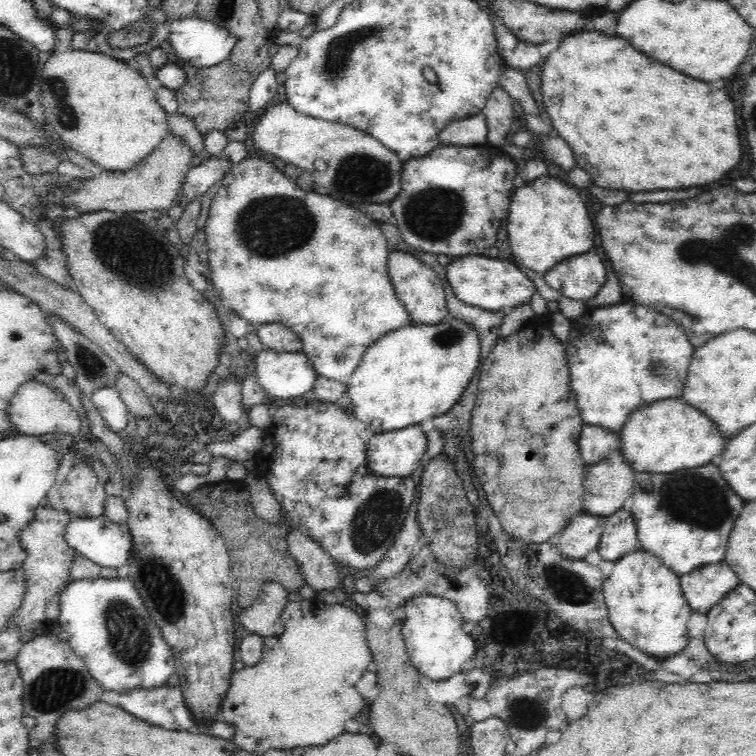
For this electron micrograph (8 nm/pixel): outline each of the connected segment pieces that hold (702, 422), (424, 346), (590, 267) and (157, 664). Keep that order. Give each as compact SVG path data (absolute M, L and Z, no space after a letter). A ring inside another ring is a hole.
M683 398L654 401L646 405L646 408L636 410L618 436L619 449L636 474L642 472L670 474L684 468L706 466L714 458L720 460L725 444L729 441L720 436L720 431L710 417L688 406Z
M447 316L438 324L406 324L378 338L364 353L360 364L347 380L347 391L354 406L353 417L364 422L375 435L421 425L426 418L438 418L450 412L474 373L482 366L478 331L467 322Z
M590 251L554 265L544 273L544 278L548 286L561 292L562 296L586 302L604 286L606 269L600 256Z
M72 580L58 594L59 624L70 635L69 645L104 690L160 688L175 672L174 655L160 628L150 620L130 580Z

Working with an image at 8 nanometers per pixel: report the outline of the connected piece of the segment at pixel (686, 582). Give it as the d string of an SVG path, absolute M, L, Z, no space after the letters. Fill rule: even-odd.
M721 560L680 575L680 584L690 608L700 614L707 614L714 604L718 604L740 584L740 580L732 572L732 567Z

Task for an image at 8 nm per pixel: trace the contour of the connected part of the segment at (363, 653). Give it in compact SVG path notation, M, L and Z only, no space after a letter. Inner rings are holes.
M302 599L300 601L290 601L281 614L284 621L284 632L280 636L268 636L263 637L263 655L255 664L251 667L244 667L239 671L235 671L231 676L231 683L224 702L222 702L222 709L219 710L220 717L226 722L229 722L234 728L235 733L231 738L231 741L239 746L242 750L249 752L250 754L264 754L266 750L274 748L292 749L296 746L300 748L304 747L319 747L330 742L335 736L345 732L345 724L349 720L356 719L360 710L365 710L364 700L362 696L356 692L356 682L362 678L362 674L368 670L368 666L373 666L373 654L370 650L369 644L366 640L366 634L364 632L364 623L362 623L362 617L360 617L355 611L344 607L342 603L324 603L321 600Z

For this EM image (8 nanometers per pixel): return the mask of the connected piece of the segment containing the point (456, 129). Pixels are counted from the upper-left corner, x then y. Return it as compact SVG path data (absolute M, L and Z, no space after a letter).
M480 112L466 120L452 121L440 134L440 145L462 145L475 147L484 145L486 140L486 119Z

